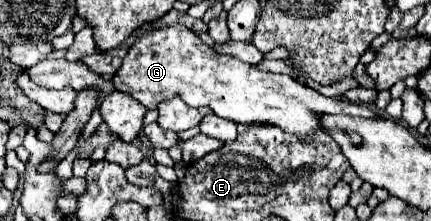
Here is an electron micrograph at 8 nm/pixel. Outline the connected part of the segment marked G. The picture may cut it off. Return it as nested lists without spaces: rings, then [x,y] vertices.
[[[182,23],[152,29],[140,35],[122,59],[122,67],[112,77],[112,83],[118,91],[130,93],[148,109],[156,109],[164,97],[172,97],[178,93],[188,105],[208,105],[216,115],[224,119],[246,125],[272,123],[298,137],[312,135],[316,129],[320,129],[322,113],[378,117],[378,113],[366,105],[356,105],[336,97],[324,97],[316,89],[292,79],[290,75],[268,73],[262,71],[258,65],[218,53]]]

